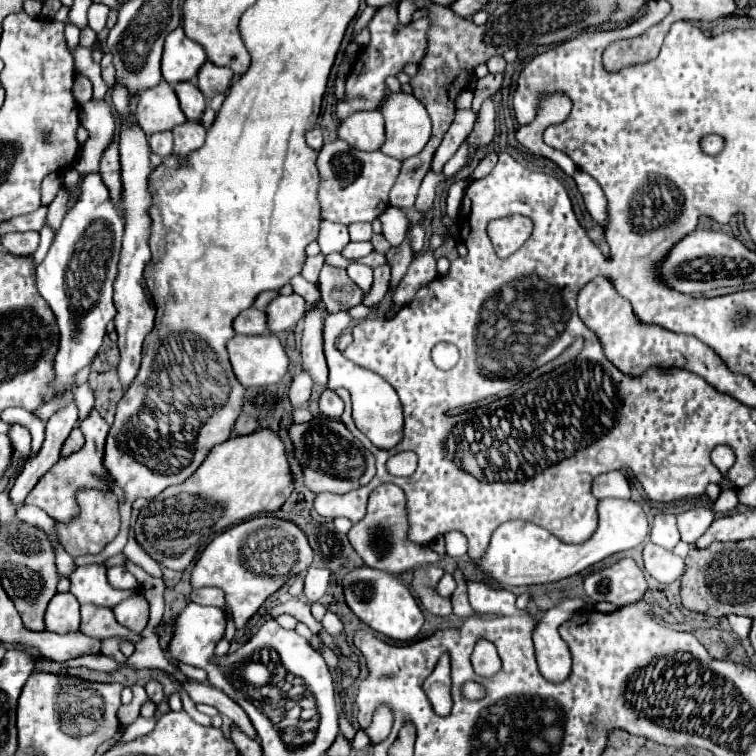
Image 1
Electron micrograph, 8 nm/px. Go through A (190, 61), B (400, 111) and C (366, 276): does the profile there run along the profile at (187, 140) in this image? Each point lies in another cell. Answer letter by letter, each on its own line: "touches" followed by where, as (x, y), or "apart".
A: apart
B: apart
C: apart

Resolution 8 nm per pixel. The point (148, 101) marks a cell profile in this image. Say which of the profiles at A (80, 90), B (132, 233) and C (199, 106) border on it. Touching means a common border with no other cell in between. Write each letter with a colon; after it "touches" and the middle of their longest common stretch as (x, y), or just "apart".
A: apart
B: touches (141, 129)
C: touches (179, 102)

